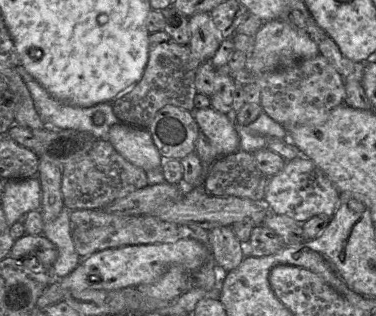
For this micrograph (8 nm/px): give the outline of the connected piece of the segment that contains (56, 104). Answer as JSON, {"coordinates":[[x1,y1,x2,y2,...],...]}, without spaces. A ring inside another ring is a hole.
{"coordinates":[[22,65,16,67,29,90,35,109,46,129,73,129,88,132,96,139,107,139,112,125,120,123,111,102,101,102,91,107,79,107,53,98],[102,112,105,121,101,125,93,122,93,115]]}

